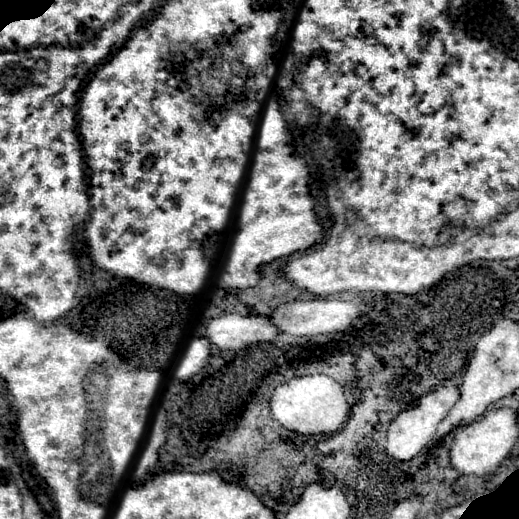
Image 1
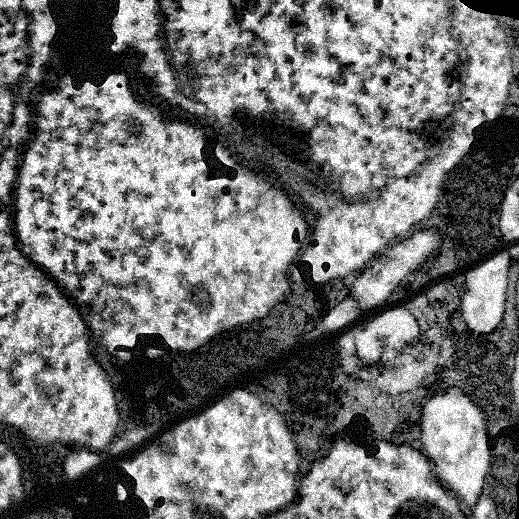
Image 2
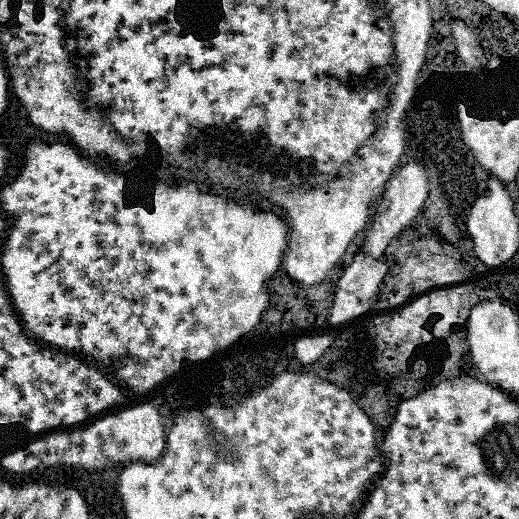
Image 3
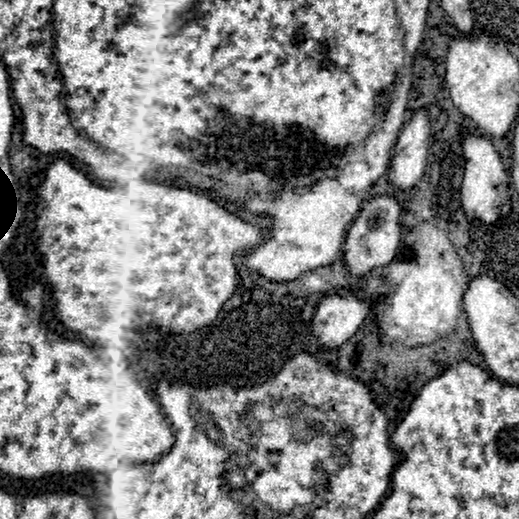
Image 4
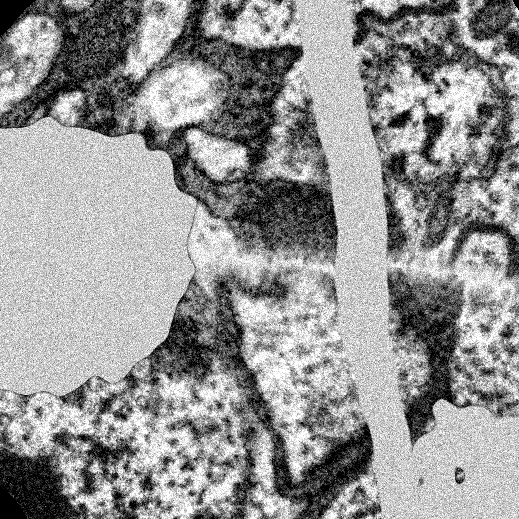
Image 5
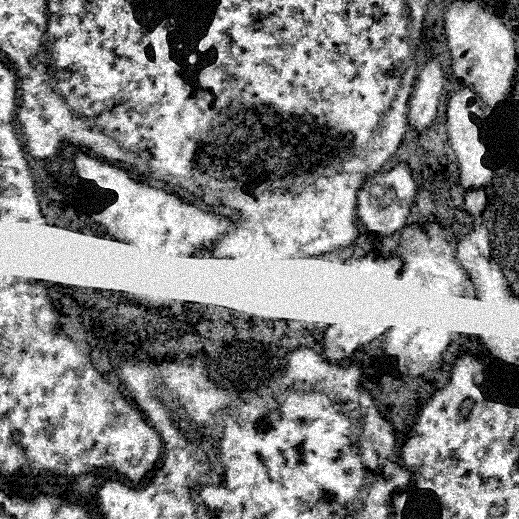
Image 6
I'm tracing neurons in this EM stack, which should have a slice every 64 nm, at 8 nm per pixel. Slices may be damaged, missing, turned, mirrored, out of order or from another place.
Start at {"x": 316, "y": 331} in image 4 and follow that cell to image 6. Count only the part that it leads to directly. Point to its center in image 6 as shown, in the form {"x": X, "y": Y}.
{"x": 354, "y": 330}

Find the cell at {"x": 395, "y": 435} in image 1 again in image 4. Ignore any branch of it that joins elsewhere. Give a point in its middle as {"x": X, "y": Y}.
{"x": 486, "y": 195}

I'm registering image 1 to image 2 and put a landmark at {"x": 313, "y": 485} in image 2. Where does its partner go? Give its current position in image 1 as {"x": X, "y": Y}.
{"x": 168, "y": 486}

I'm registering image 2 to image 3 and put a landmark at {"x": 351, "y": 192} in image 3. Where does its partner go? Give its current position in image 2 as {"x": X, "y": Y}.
{"x": 373, "y": 226}

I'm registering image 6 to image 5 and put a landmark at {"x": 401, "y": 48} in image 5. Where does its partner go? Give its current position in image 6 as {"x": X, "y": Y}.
{"x": 359, "y": 491}

